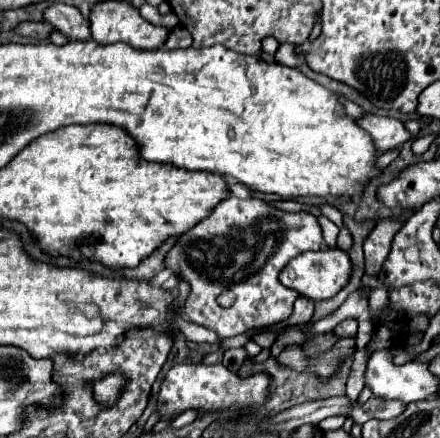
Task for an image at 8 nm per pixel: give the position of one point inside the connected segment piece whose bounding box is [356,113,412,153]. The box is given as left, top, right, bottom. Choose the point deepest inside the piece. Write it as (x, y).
(387, 133)

